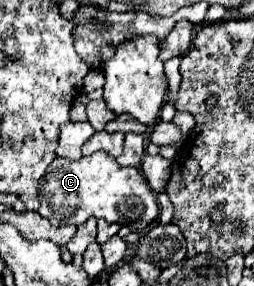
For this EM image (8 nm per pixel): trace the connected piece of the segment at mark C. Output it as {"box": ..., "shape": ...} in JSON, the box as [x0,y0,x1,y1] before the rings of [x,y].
{"box":[39,151,159,231],"shape":[[[97,151],[89,157],[81,157],[79,161],[55,157],[39,181],[39,201],[39,213],[55,227],[81,225],[89,215],[93,215],[111,223],[129,225],[131,231],[143,231],[157,221],[159,215],[157,193],[151,191],[139,169],[119,167],[115,157],[107,155],[107,151]]]}

